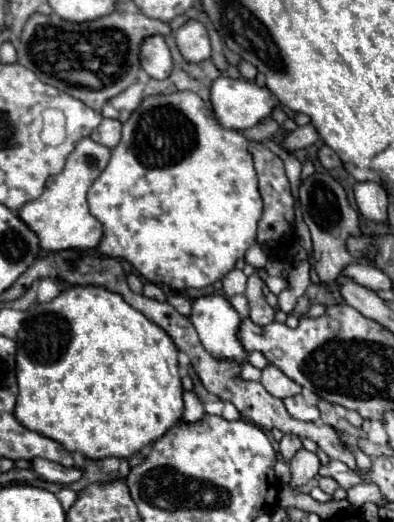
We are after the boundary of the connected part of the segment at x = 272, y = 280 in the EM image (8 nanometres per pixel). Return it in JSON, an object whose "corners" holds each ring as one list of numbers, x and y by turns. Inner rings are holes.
{"corners":[[258,270,258,274,264,278,264,282,266,282,266,286,270,288,270,292,272,294,280,294,282,290,286,290,290,284,288,284,288,280,286,280,286,276,268,276,266,274,266,270]]}

